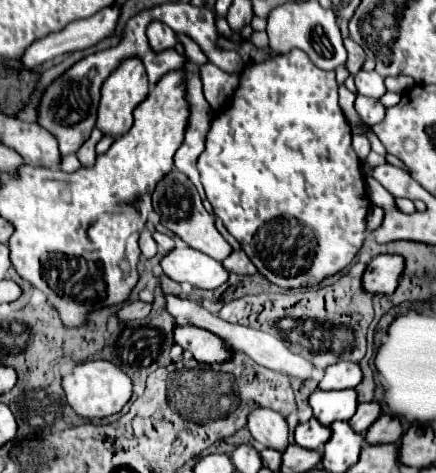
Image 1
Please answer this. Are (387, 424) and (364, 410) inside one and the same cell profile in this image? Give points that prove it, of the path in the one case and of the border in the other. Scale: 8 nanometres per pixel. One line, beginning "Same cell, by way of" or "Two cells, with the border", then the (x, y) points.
Two cells, with the border (363, 434), (367, 433), (367, 430), (371, 428), (372, 423), (374, 423), (376, 419), (379, 419), (380, 415), (383, 412)

